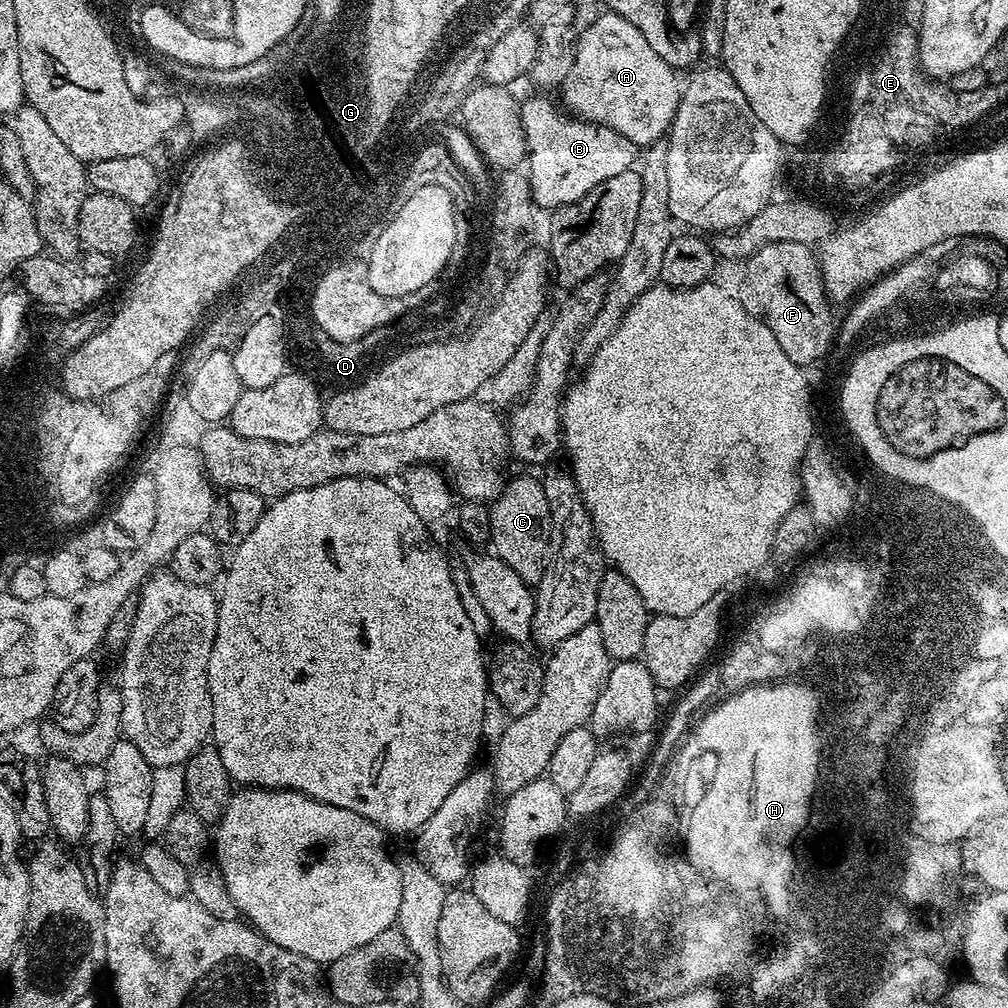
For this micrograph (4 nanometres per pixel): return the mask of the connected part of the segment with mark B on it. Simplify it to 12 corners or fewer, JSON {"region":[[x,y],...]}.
{"region":[[544,96],[520,118],[528,183],[552,210],[629,171],[637,145],[563,120]]}

